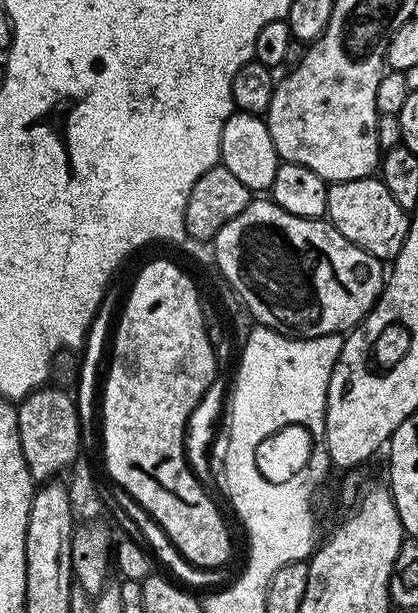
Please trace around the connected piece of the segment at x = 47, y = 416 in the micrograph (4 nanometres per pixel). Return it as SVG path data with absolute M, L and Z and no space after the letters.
M43 386L30 393L27 397L21 399L17 407L19 443L22 444L23 458L26 460L27 468L31 472L33 481L48 482L60 476L60 472L64 473L74 465L79 459L80 438L82 431L80 429L80 420L78 416L78 405L71 396L58 389L50 388L51 386Z

